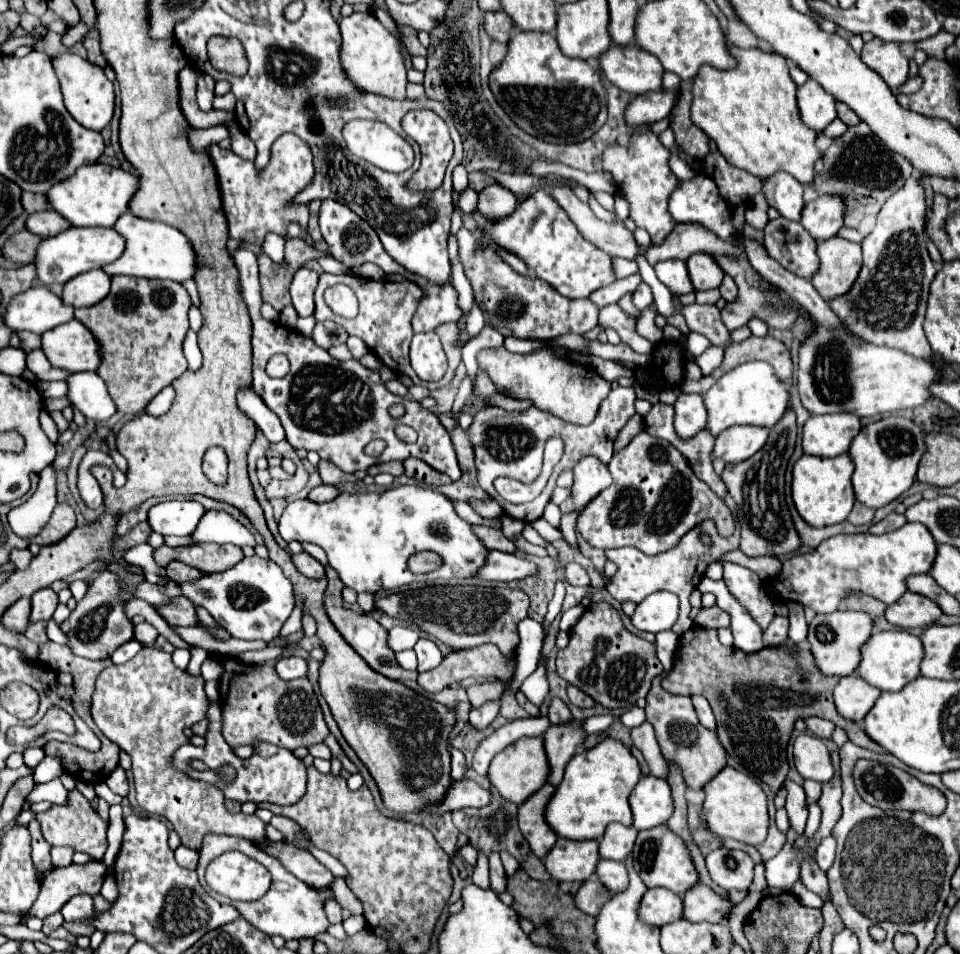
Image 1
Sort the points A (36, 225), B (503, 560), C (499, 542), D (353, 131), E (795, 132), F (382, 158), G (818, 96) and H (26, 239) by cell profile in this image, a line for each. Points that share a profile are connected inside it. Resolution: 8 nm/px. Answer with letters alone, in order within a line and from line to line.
A
B
C
D F
E
G
H

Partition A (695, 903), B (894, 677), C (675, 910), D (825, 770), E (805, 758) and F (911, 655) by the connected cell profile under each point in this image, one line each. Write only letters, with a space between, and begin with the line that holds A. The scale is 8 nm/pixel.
A
B F
C
D E

